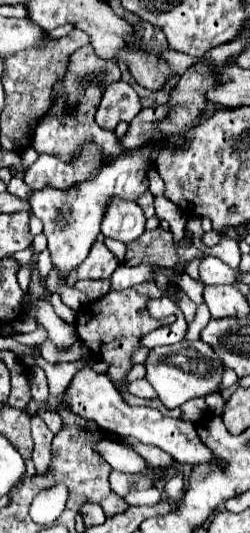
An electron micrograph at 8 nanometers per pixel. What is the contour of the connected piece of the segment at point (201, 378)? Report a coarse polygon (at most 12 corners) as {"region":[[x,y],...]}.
{"region":[[208,343],[154,347],[146,379],[168,409],[218,393]]}

